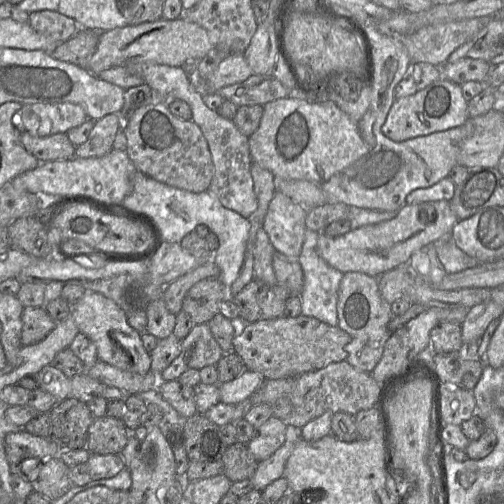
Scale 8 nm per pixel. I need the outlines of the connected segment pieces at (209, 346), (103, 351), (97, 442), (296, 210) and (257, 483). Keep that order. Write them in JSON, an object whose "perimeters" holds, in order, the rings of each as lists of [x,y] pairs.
{"perimeters":[[[[208,323],[195,325],[181,340],[181,352],[158,376],[160,382],[178,380],[187,370],[201,370],[206,366],[216,366],[225,354],[213,337]]],[[[86,291],[73,304],[73,319],[79,332],[95,344],[98,361],[139,375],[151,371],[150,354],[143,346],[141,333],[129,325],[126,313],[113,300],[97,292]]],[[[118,418],[94,419],[88,430],[86,449],[90,454],[120,455],[131,432]]],[[[276,191],[264,218],[262,229],[275,250],[283,255],[299,258],[306,232],[308,209]]],[[[290,429],[284,444],[269,458],[260,461],[251,477],[253,489],[263,491],[269,484],[283,477],[286,463],[301,438],[301,429]]]]}

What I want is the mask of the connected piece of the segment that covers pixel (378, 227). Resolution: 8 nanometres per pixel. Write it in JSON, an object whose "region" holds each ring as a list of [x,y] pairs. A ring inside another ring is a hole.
{"region":[[[447,200],[405,204],[394,218],[387,221],[361,226],[335,238],[320,232],[317,251],[328,265],[343,274],[361,272],[379,277],[389,270],[406,266],[411,255],[425,245],[450,238],[451,230],[458,221]]]}

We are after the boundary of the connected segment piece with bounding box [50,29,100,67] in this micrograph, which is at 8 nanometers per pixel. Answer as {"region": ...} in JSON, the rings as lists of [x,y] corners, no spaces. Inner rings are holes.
{"region":[[[79,29],[72,38],[61,42],[50,55],[57,60],[85,67],[98,45],[99,36],[98,31]]]}

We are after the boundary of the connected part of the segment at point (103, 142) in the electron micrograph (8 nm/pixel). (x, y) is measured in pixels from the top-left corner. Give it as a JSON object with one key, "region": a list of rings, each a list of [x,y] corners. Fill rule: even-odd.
{"region":[[[111,113],[96,120],[86,142],[75,149],[75,157],[102,157],[113,149],[117,132],[122,128],[123,119],[120,114]]]}

